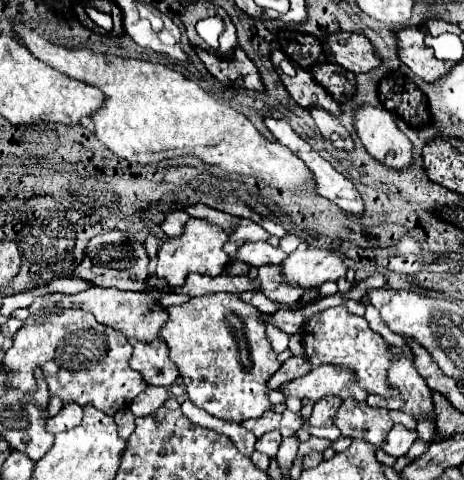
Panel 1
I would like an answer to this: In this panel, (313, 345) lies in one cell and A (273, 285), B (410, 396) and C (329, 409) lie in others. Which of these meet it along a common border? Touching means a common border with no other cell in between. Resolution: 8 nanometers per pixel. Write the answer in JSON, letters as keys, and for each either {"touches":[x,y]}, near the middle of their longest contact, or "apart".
{"A":"apart","B":{"touches":[389,371]},"C":"apart"}

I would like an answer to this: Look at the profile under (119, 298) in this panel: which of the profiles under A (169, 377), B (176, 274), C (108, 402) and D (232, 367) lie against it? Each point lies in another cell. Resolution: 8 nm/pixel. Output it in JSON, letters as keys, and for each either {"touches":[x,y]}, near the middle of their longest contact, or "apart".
{"A":{"touches":[145,341]},"B":"apart","C":{"touches":[94,317]},"D":{"touches":[165,323]}}

